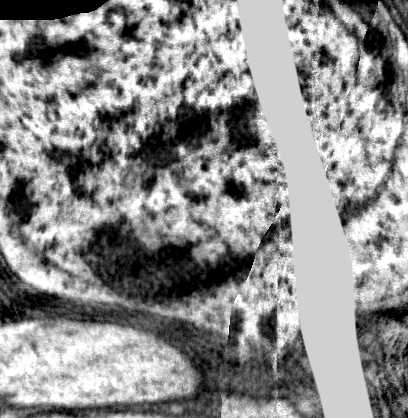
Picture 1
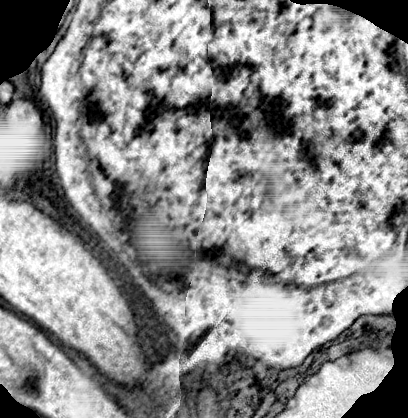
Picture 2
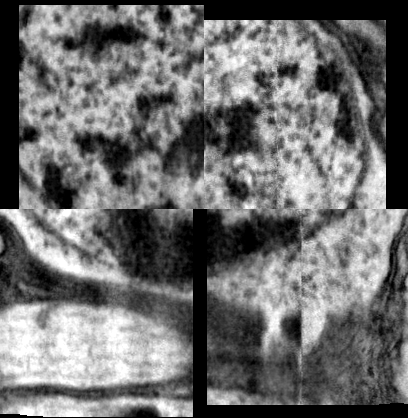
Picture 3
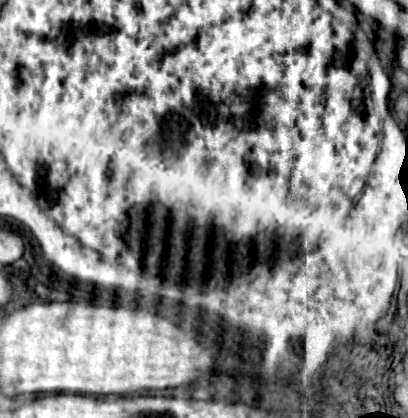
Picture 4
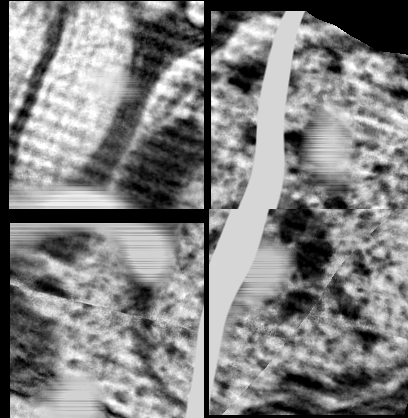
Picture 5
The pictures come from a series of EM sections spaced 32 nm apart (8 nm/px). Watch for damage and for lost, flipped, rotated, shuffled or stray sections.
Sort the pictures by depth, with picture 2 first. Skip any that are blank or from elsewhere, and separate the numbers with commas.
2, 5, 1, 3, 4

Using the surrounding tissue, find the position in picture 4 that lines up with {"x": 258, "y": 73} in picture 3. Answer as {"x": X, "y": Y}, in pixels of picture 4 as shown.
{"x": 273, "y": 51}

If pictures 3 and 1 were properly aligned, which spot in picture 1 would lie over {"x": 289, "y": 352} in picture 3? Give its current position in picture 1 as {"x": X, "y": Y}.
{"x": 265, "y": 356}

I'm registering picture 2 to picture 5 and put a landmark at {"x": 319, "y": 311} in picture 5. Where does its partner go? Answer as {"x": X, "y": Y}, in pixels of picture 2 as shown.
{"x": 342, "y": 164}

